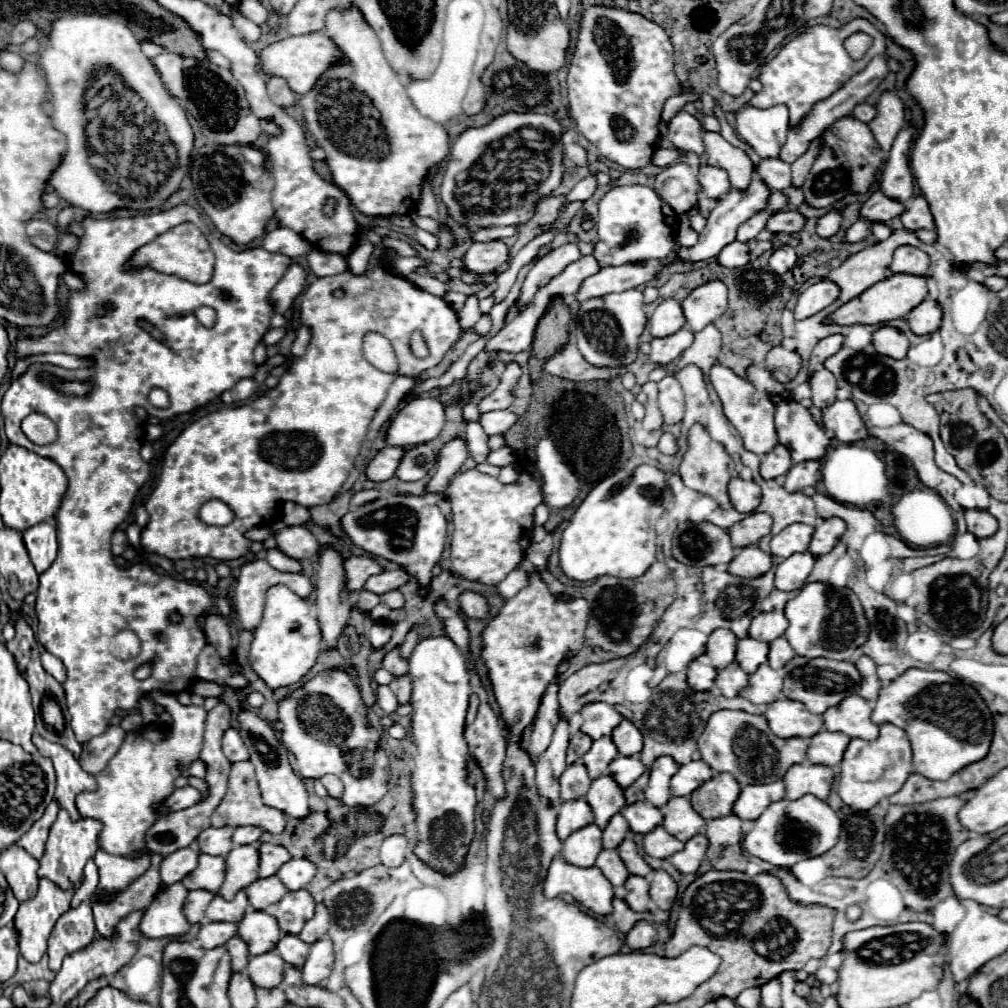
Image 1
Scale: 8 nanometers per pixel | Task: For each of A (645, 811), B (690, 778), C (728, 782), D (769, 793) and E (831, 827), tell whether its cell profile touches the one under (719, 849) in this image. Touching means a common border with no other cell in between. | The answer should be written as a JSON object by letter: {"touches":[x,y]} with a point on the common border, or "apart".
{"A":"apart","B":"apart","C":{"touches":[724,815]},"D":{"touches":[739,817]},"E":{"touches":[742,845]}}

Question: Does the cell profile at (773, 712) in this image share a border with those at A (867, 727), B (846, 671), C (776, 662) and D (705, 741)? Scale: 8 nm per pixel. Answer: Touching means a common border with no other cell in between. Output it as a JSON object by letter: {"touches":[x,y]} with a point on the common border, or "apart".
{"A":{"touches":[822,721]},"B":{"touches":[803,705]},"C":"apart","D":{"touches":[777,735]}}

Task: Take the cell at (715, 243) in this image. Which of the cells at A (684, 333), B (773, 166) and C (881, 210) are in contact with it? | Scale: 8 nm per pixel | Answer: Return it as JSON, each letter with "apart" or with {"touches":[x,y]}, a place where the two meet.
{"A":"apart","B":{"touches":[763,181]},"C":"apart"}

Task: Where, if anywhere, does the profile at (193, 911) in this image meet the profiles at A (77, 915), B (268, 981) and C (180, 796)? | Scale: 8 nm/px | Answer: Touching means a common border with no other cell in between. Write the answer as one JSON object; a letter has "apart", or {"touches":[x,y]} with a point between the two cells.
{"A":"apart","B":"apart","C":"apart"}

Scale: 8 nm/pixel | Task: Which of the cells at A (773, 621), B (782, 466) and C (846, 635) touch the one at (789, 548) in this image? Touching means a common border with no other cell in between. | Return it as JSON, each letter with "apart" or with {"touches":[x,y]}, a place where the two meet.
{"A":"apart","B":"apart","C":"apart"}

